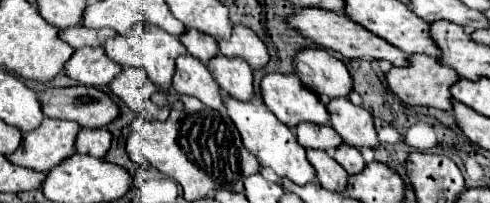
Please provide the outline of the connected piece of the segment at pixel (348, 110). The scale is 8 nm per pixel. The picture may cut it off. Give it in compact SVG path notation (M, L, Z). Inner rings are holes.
M332 98L326 102L326 108L330 108L330 126L346 144L356 148L378 146L378 134L374 130L372 116L364 108L354 106L348 98Z

